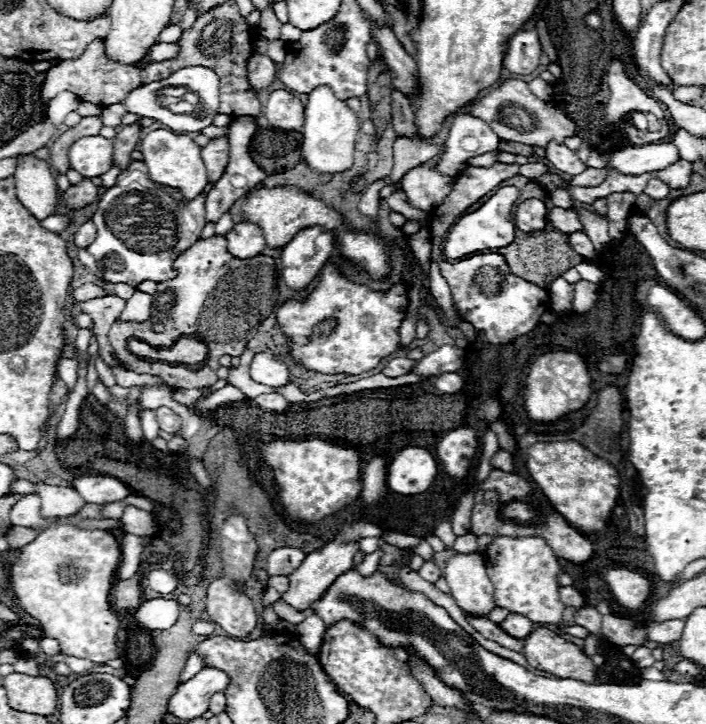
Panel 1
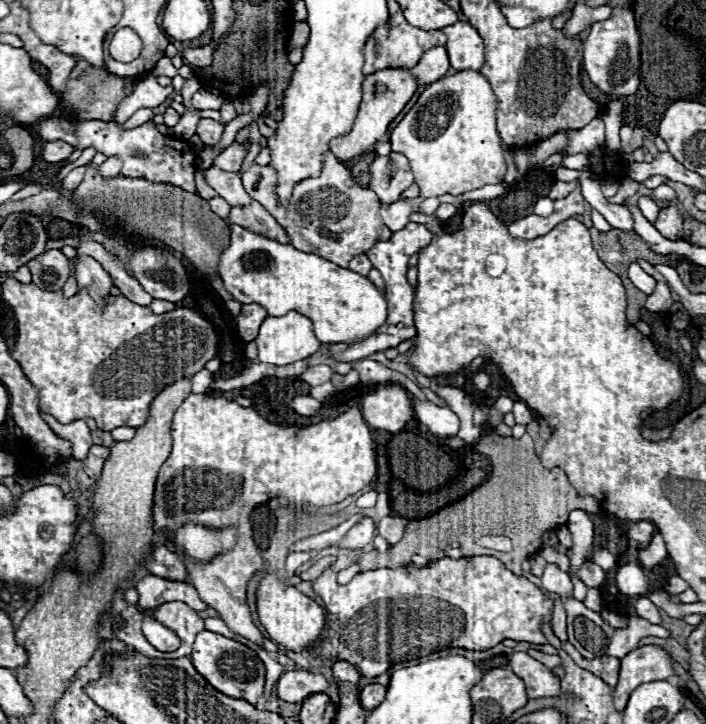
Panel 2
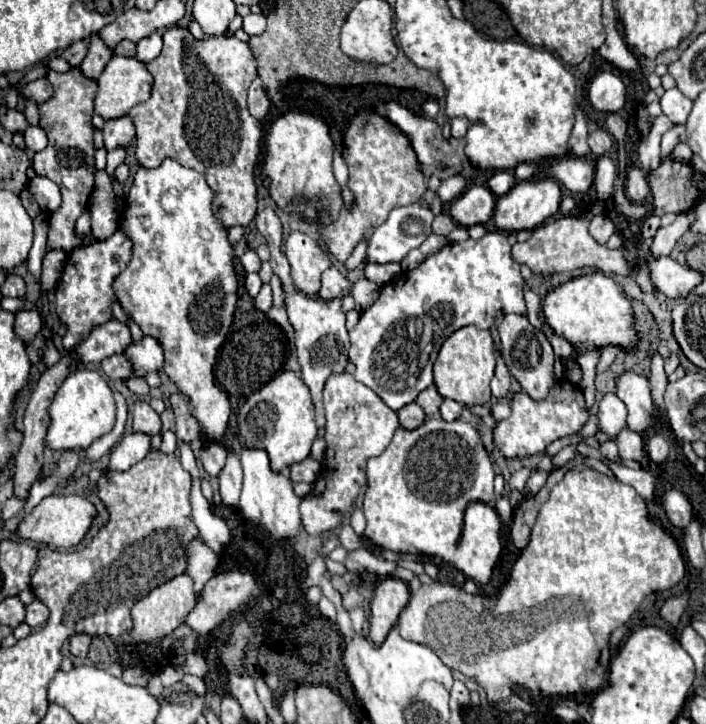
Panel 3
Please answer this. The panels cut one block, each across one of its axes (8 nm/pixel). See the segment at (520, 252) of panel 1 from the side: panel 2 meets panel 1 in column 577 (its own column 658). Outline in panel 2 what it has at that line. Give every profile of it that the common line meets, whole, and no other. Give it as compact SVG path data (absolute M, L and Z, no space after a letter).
M590 228L592 234L592 244L600 256L600 260L612 270L616 272L624 286L626 286L626 294L628 294L628 308L626 308L626 318L634 324L640 320L640 310L642 304L636 304L636 288L628 278L628 266L636 260L646 260L650 264L668 264L668 256L666 254L658 254L652 252L646 242L642 242L642 238L630 230L618 230L612 228L610 232L600 232L596 228Z

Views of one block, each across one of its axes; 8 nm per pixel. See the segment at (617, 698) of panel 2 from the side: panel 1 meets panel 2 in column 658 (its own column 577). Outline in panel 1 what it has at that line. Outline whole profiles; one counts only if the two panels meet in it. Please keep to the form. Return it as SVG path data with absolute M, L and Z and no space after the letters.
M538 626L526 636L522 654L530 666L554 676L570 676L588 684L596 680L596 666L592 660L586 658L576 644L566 642L548 628Z

